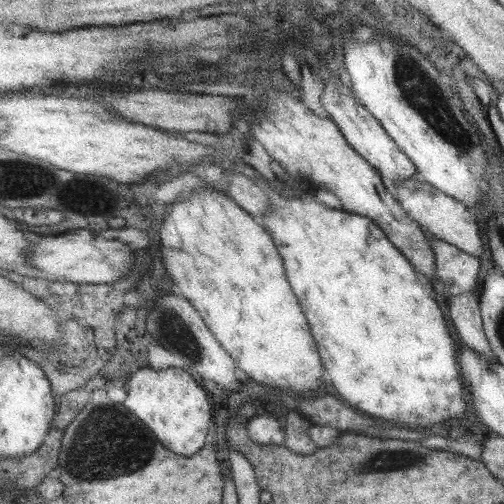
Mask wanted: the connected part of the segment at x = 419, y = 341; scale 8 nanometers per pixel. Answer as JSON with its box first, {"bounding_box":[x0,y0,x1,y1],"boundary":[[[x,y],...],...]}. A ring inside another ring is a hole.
{"bounding_box":[264,196,468,426],"boundary":[[[307,196],[294,199],[283,197],[286,202],[281,205],[276,204],[275,200],[271,200],[273,204],[271,209],[265,214],[264,226],[272,236],[275,247],[279,250],[281,258],[284,262],[287,279],[291,284],[294,294],[298,297],[300,306],[310,322],[314,340],[318,344],[318,352],[322,356],[323,367],[326,372],[332,376],[334,380],[334,388],[336,388],[341,399],[346,401],[352,407],[362,410],[373,416],[374,418],[383,418],[388,421],[398,421],[403,426],[432,426],[450,418],[464,418],[468,414],[468,400],[466,400],[465,382],[462,380],[460,369],[456,358],[456,342],[448,330],[446,318],[442,314],[442,310],[434,297],[428,296],[424,290],[423,283],[418,281],[416,269],[398,250],[393,242],[386,236],[386,233],[367,216],[346,212],[344,210],[325,207],[322,203],[318,203],[315,198]]]}

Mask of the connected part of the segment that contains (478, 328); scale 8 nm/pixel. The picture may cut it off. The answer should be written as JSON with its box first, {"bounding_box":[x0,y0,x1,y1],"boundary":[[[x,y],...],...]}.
{"bounding_box":[450,292,497,361],"boundary":[[[467,292],[453,296],[450,303],[450,318],[465,346],[486,360],[497,361],[483,329],[478,294]]]}

